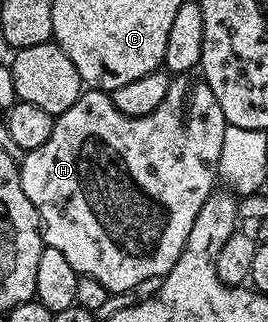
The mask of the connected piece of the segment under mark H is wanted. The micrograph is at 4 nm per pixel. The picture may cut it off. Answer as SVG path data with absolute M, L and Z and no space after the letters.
M175 75L169 83L169 92L161 107L144 117L130 117L117 107L113 107L110 92L88 88L79 94L77 103L69 107L69 111L58 114L53 127L53 135L41 143L41 147L28 149L23 161L18 162L21 175L21 187L25 187L25 195L29 195L29 203L39 216L39 224L43 230L43 243L46 248L61 251L65 255L69 267L81 277L92 277L107 289L108 294L129 292L145 286L146 281L162 279L177 263L185 243L189 239L189 231L193 231L193 219L197 219L197 211L209 199L209 195L217 185L218 159L221 156L221 145L224 142L225 129L228 127L225 115L221 111L221 103L217 103L217 95L209 91L209 83L199 75Z

